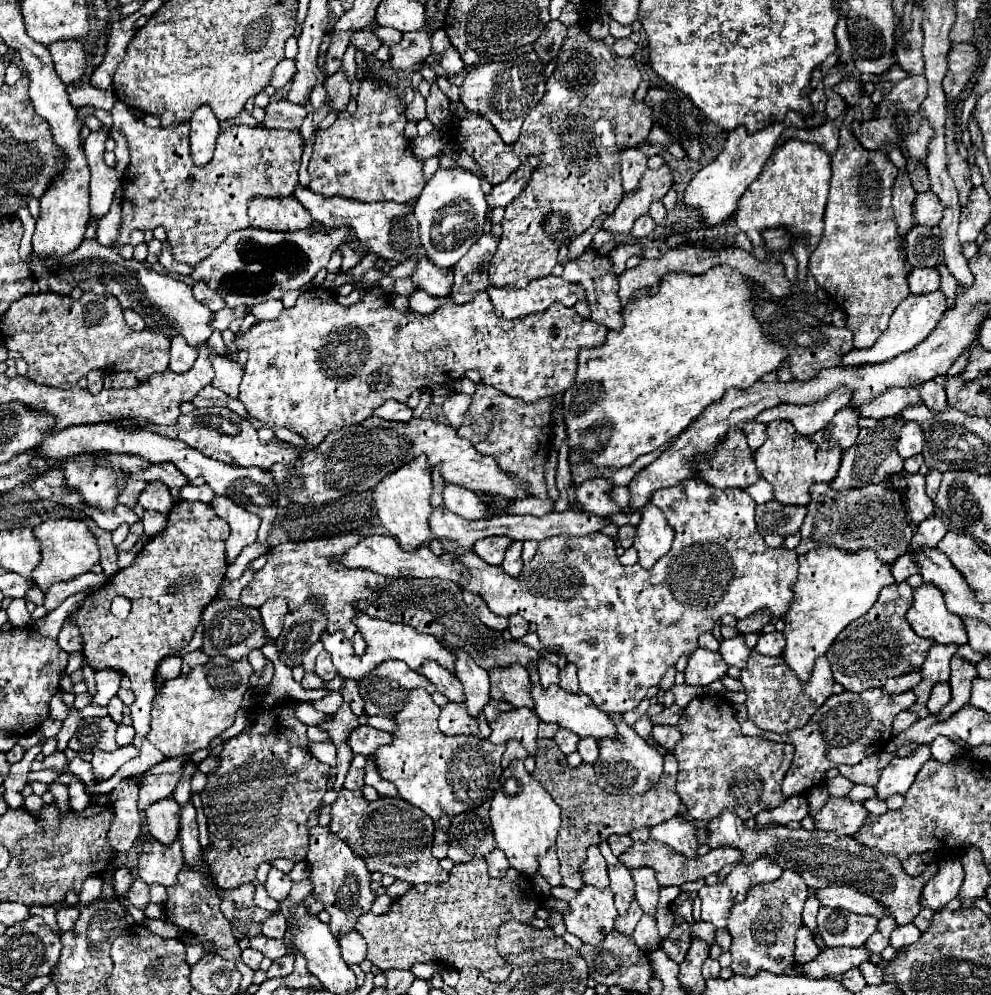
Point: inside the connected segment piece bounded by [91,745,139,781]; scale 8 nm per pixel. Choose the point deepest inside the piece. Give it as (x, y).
(105, 764)

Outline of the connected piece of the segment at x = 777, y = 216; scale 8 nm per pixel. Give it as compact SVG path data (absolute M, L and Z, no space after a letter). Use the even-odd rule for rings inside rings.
M789 139L775 149L761 177L749 185L733 213L737 227L747 233L753 247L763 247L761 231L767 227L783 227L791 231L795 237L805 237L805 243L809 245L799 243L793 251L793 257L799 263L799 279L805 279L809 255L815 251L817 243L823 237L823 213L829 193L829 179L831 179L829 153L821 149L821 145L817 143Z

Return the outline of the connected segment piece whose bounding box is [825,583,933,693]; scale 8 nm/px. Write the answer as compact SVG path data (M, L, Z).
M907 583L887 585L879 593L873 609L869 609L861 619L845 627L845 631L835 639L825 655L837 683L841 683L847 691L861 693L865 689L883 687L889 677L899 677L921 669L933 641L915 635L915 631L909 627L905 613L911 607L911 601L913 589Z

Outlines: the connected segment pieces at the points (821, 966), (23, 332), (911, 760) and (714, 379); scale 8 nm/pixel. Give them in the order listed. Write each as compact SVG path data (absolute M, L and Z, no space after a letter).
M835 947L835 949L823 949L811 963L801 965L809 977L821 979L835 973L845 973L851 967L859 967L861 963L869 961L871 953L867 953L863 947Z
M29 293L23 299L11 303L9 311L1 317L1 339L7 349L19 351L29 365L27 377L41 385L51 385L57 389L69 389L77 385L81 377L85 377L93 369L101 371L133 371L139 375L139 381L145 381L147 375L155 371L163 371L169 367L169 339L159 337L159 333L151 333L149 329L133 331L125 319L123 309L115 295L111 293L83 293L79 301L73 301L69 295L57 293Z
M919 745L911 755L907 757L895 757L885 769L883 775L879 779L879 783L875 785L879 791L879 799L887 799L889 795L901 793L905 795L905 791L911 787L915 775L919 773L919 769L923 767L925 761L931 759L931 751L929 745Z
M718 265L709 269L703 275L689 275L689 273L669 273L665 275L661 289L657 295L647 295L645 291L639 291L633 299L633 303L629 303L627 307L623 307L623 329L621 331L609 331L607 341L603 347L599 349L581 349L579 351L579 369L577 369L577 379L575 385L569 387L565 391L565 403L563 403L563 411L565 411L565 423L567 423L567 437L569 437L569 463L593 463L597 467L627 467L631 465L639 455L651 453L657 447L669 443L671 439L679 437L683 433L683 427L687 427L687 423L691 423L691 419L697 419L705 407L709 407L711 403L719 401L727 389L737 387L737 389L747 389L753 383L757 383L765 373L777 371L783 361L787 359L789 351L785 347L781 347L779 343L765 339L765 333L761 329L761 323L755 317L755 299L757 299L757 287L753 281L749 281L747 277L743 277L739 271L733 271L727 265Z

